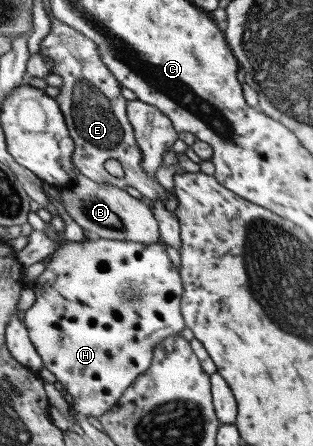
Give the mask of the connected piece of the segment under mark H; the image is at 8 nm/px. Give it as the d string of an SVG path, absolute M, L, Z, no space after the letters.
M100 237L83 242L65 240L50 253L43 272L30 283L35 300L24 311L23 323L44 368L62 384L71 413L98 419L110 410L132 381L149 367L155 346L185 327L179 311L179 269L172 265L164 248L162 242L140 244Z

